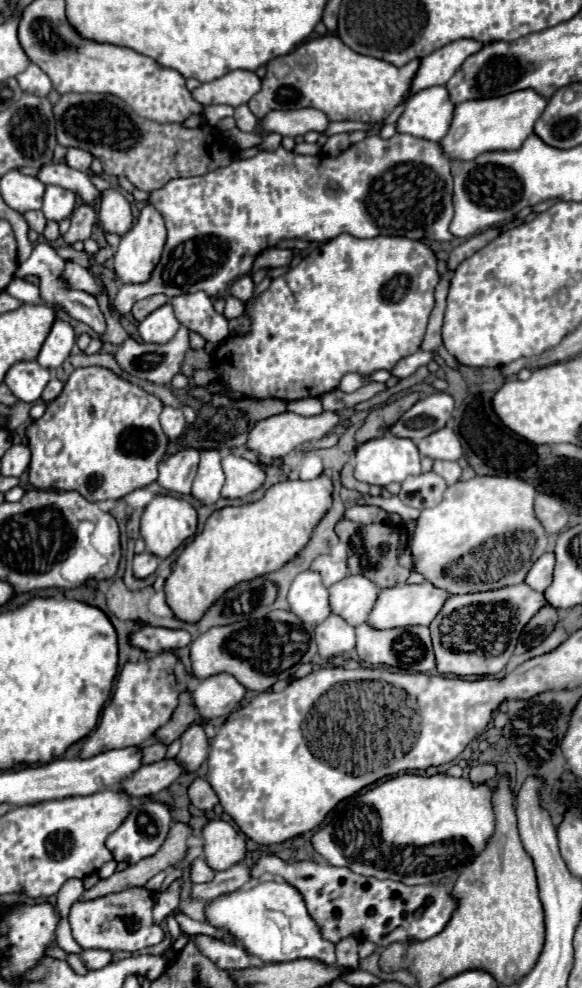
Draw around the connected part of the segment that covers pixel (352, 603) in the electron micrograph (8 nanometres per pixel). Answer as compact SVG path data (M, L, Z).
M348 576L330 586L330 608L348 624L358 626L368 620L380 592L382 588L376 588L366 576Z

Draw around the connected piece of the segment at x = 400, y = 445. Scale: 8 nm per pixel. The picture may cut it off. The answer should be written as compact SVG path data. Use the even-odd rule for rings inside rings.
M380 436L376 440L358 444L354 458L356 458L354 478L366 484L388 486L392 482L402 482L410 474L420 474L420 452L416 444L412 440L404 440L396 436Z

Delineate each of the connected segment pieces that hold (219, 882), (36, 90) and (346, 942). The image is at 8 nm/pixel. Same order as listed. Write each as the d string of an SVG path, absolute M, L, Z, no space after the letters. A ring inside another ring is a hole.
M240 862L240 864L232 866L230 870L216 872L216 878L212 882L194 884L192 896L200 898L200 900L214 900L214 898L220 898L228 892L236 892L242 886L246 886L246 882L252 880L252 876L248 876L248 868L250 866L246 862Z
M30 64L26 68L26 72L16 76L16 80L18 80L18 84L24 92L34 94L34 96L48 96L50 90L52 90L50 78L36 64Z
M344 936L344 940L340 940L336 944L336 956L338 956L336 964L344 966L344 968L350 968L350 970L356 970L358 964L360 964L356 936Z

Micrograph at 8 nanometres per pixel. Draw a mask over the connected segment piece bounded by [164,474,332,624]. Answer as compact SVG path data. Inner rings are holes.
M320 474L314 480L284 480L270 486L262 500L238 508L216 510L204 530L184 546L176 558L172 574L166 578L166 604L174 616L184 622L200 622L200 616L224 594L228 588L256 576L280 570L292 560L310 540L318 520L332 504L332 480Z

